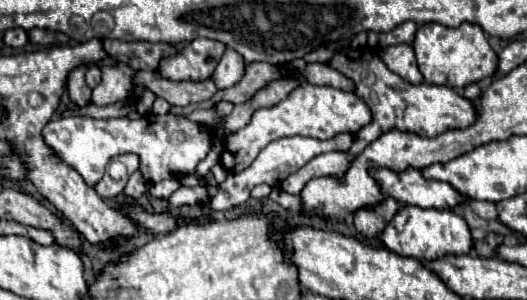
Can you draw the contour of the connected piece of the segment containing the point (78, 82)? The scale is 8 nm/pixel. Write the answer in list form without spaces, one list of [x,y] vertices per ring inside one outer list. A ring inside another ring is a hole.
[[[77,67],[69,75],[67,91],[69,91],[69,99],[71,99],[73,107],[85,107],[91,103],[91,89],[85,83],[85,71],[87,71],[87,67]]]

